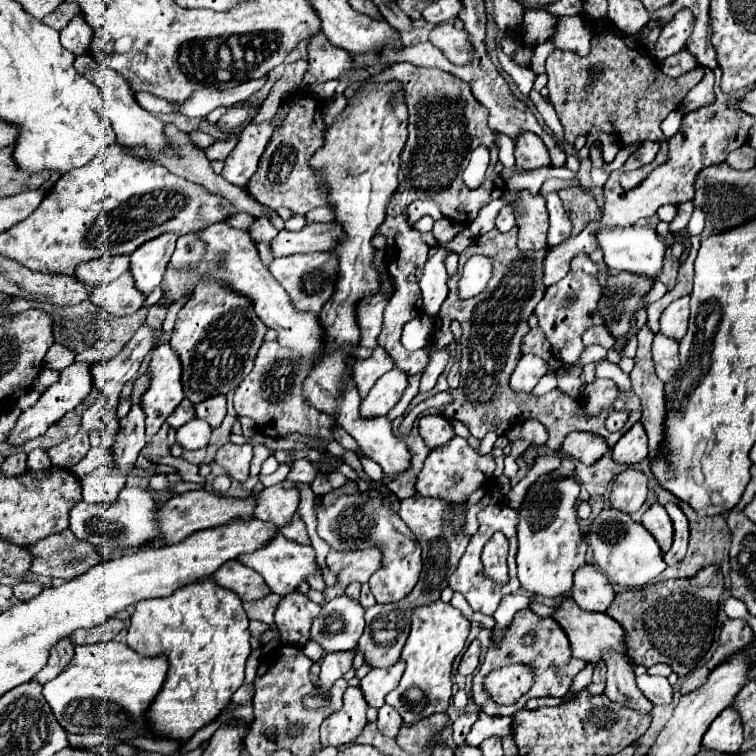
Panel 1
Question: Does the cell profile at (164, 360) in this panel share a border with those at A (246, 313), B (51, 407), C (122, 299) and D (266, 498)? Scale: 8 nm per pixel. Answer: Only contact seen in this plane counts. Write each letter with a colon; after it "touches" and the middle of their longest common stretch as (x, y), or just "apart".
A: touches (181, 367)
B: apart
C: apart
D: apart

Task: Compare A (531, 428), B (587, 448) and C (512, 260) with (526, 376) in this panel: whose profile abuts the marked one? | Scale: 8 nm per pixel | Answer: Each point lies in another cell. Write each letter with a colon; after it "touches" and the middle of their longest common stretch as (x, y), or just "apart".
A: apart
B: apart
C: touches (511, 376)

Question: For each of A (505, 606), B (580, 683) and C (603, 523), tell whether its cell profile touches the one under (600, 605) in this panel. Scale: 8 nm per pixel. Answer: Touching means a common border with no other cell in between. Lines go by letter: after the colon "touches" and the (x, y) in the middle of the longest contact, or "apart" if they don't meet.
A: apart
B: apart
C: touches (602, 572)

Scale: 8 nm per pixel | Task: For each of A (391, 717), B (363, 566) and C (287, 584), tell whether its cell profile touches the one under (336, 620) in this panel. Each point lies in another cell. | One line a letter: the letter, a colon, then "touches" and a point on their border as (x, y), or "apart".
A: apart
B: touches (334, 597)
C: apart

